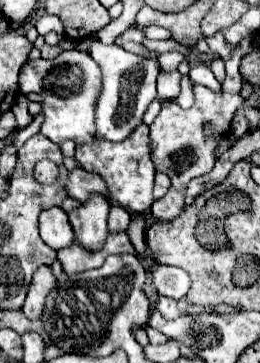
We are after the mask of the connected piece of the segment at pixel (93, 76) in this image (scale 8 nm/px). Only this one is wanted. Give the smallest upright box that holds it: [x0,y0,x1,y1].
[20,52,102,144]

